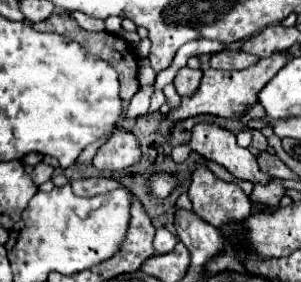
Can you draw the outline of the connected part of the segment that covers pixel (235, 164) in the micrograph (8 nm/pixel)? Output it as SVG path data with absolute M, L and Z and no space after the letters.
M196 124L192 130L192 140L188 146L174 148L174 160L182 162L184 152L198 152L206 160L224 166L238 180L248 180L252 184L268 184L270 176L258 168L254 154L248 148L236 144L236 136L216 124Z

